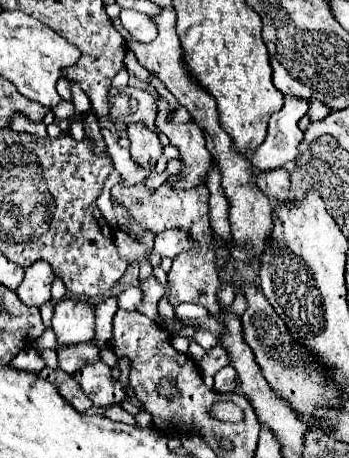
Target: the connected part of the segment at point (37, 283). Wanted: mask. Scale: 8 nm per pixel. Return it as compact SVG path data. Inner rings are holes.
M37 261L25 269L25 279L17 287L17 295L25 305L41 307L45 301L51 299L51 283L53 283L51 265L45 261Z

